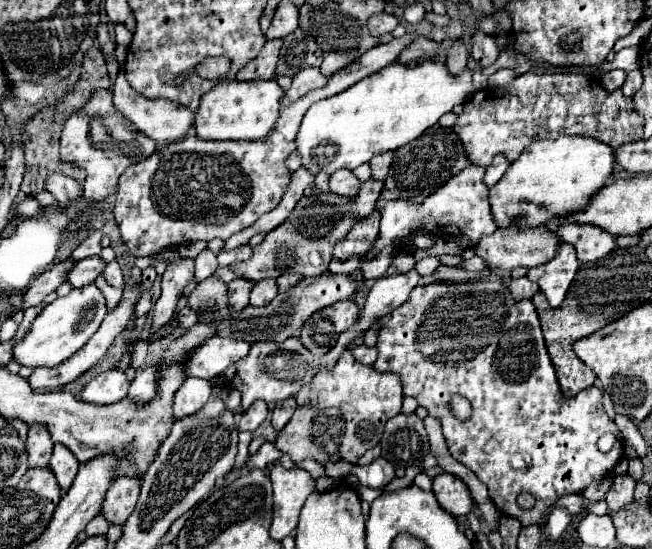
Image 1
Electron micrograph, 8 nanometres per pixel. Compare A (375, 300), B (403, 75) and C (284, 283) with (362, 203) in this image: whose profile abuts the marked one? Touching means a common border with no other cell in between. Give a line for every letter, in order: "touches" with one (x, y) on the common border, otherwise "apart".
A: apart
B: touches (377, 179)
C: apart

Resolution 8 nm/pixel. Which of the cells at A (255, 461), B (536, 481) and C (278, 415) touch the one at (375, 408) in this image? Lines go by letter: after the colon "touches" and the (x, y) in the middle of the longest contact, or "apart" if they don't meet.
A: touches (277, 448)
B: touches (395, 373)
C: touches (291, 416)

